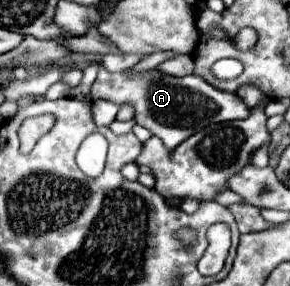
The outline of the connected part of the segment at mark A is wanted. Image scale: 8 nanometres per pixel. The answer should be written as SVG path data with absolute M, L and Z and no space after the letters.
M99 65L97 79L91 87L93 101L105 99L115 105L133 105L135 109L135 123L149 129L155 137L159 137L167 149L177 147L183 139L189 135L201 131L209 123L223 123L233 119L245 119L249 115L247 105L237 95L229 95L223 91L217 91L209 83L197 77L171 77L165 73L143 71L123 71L123 73L111 73L103 65Z

